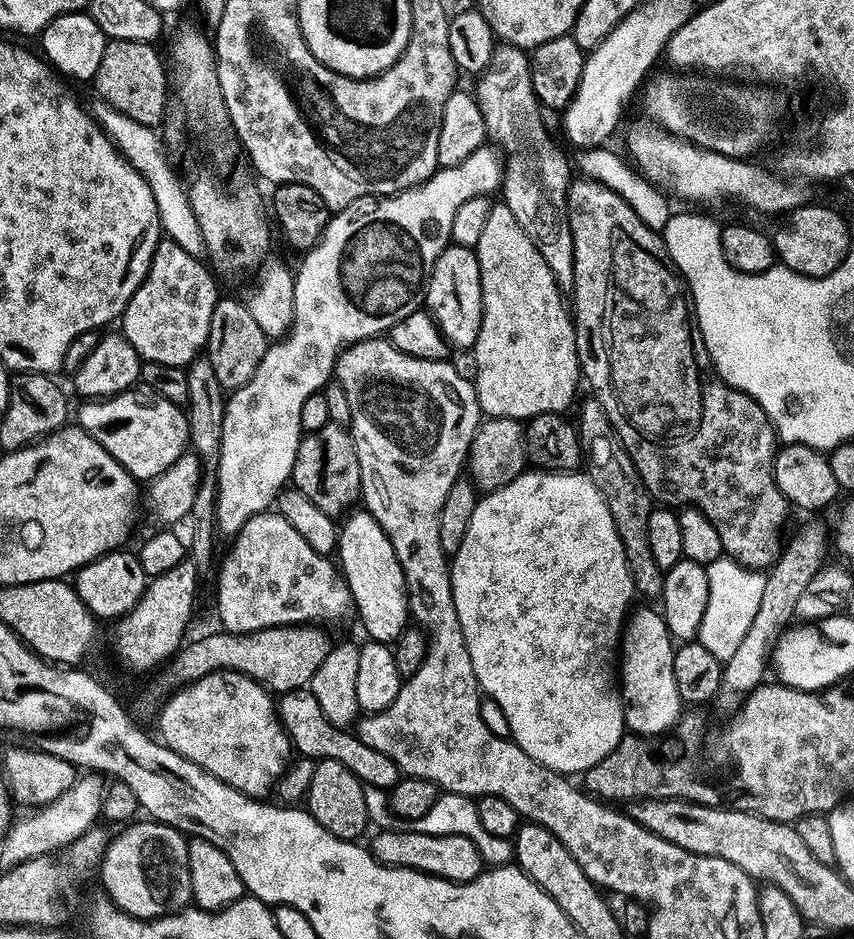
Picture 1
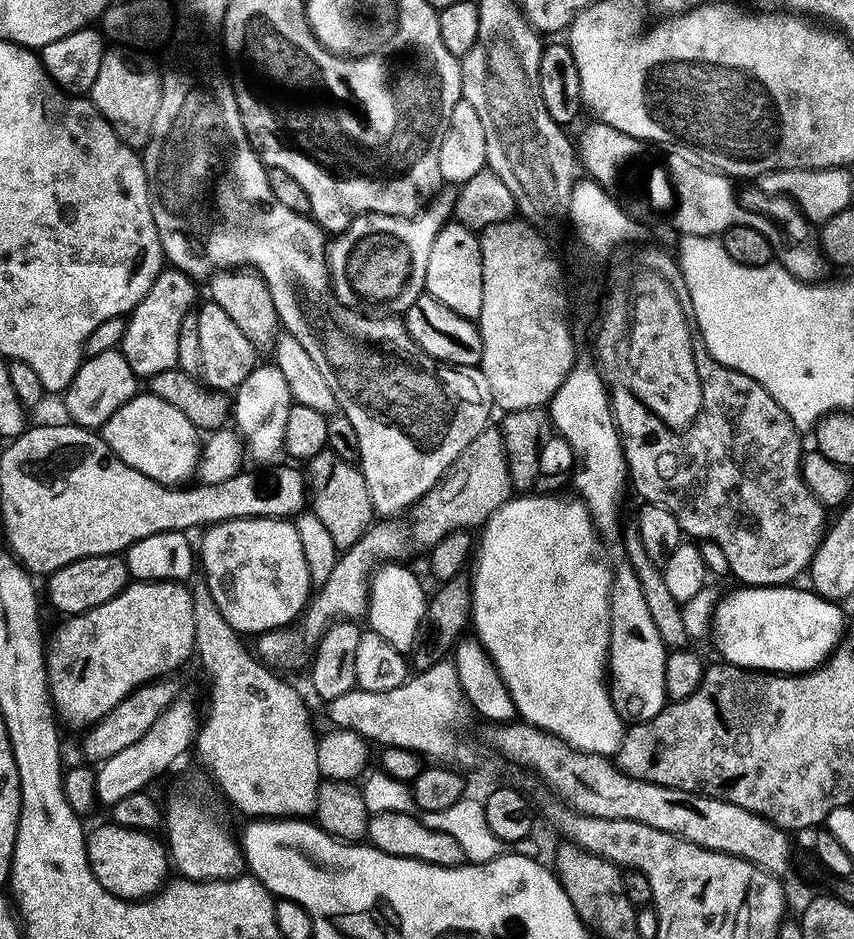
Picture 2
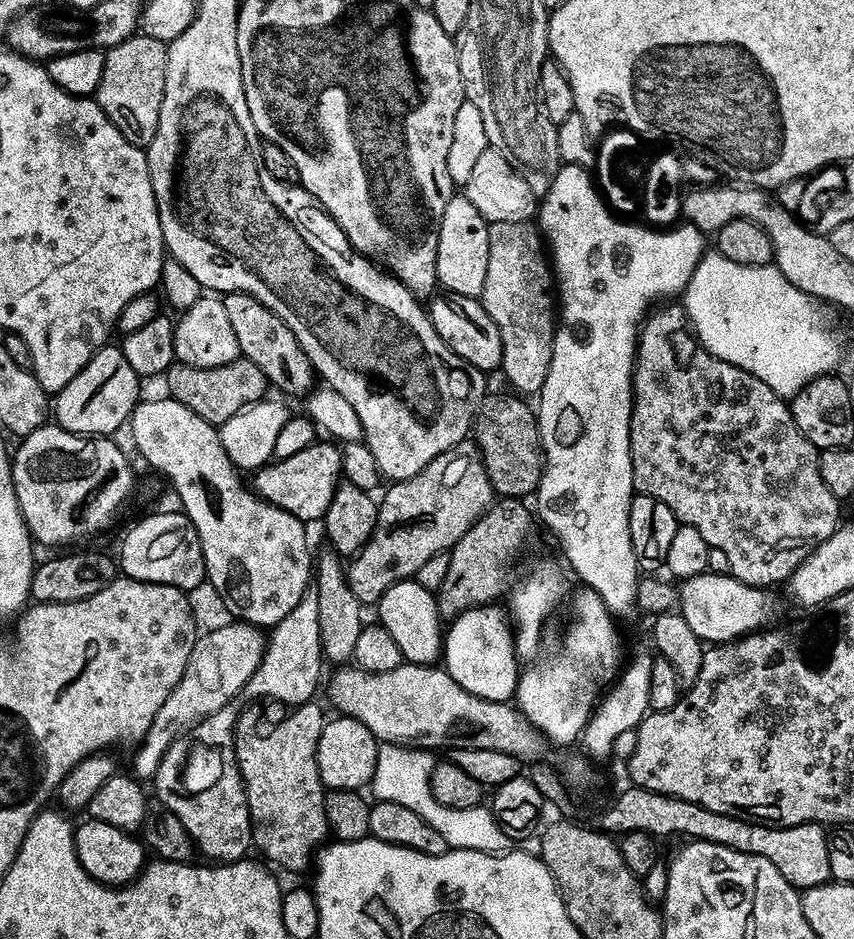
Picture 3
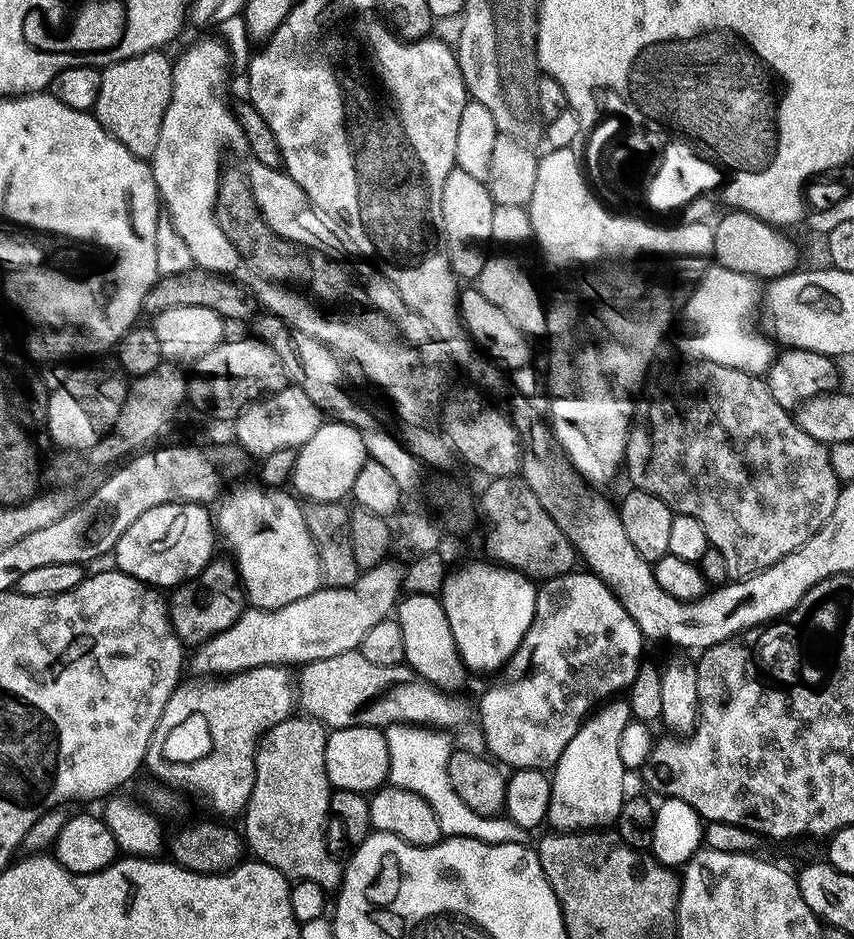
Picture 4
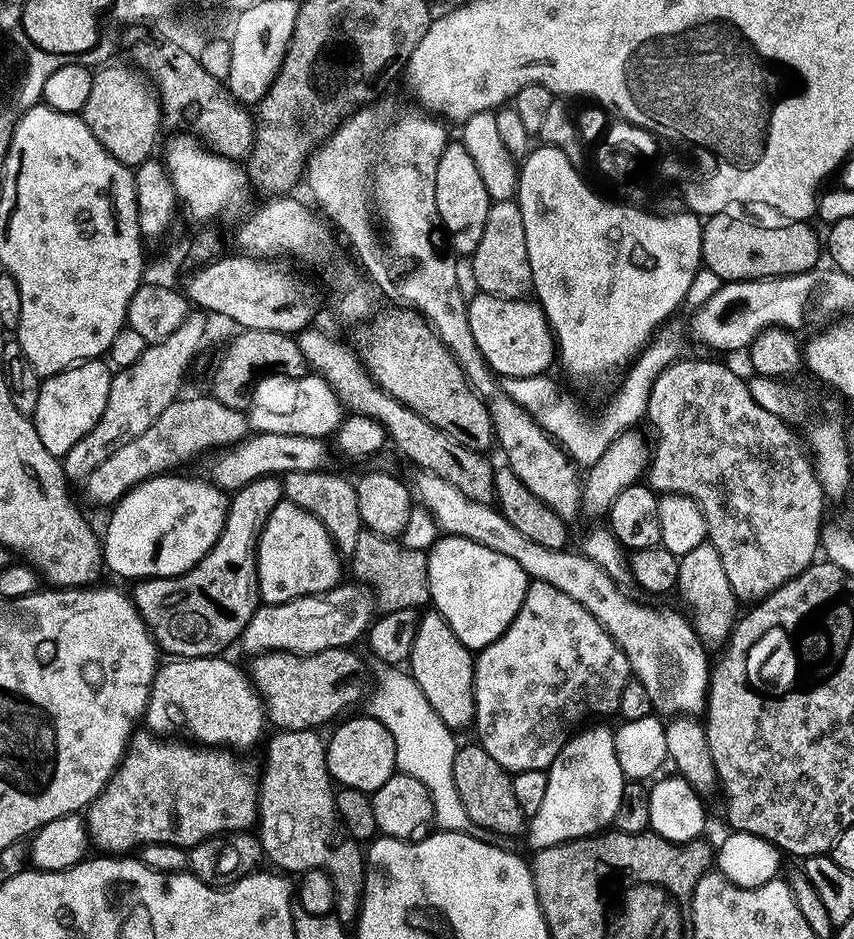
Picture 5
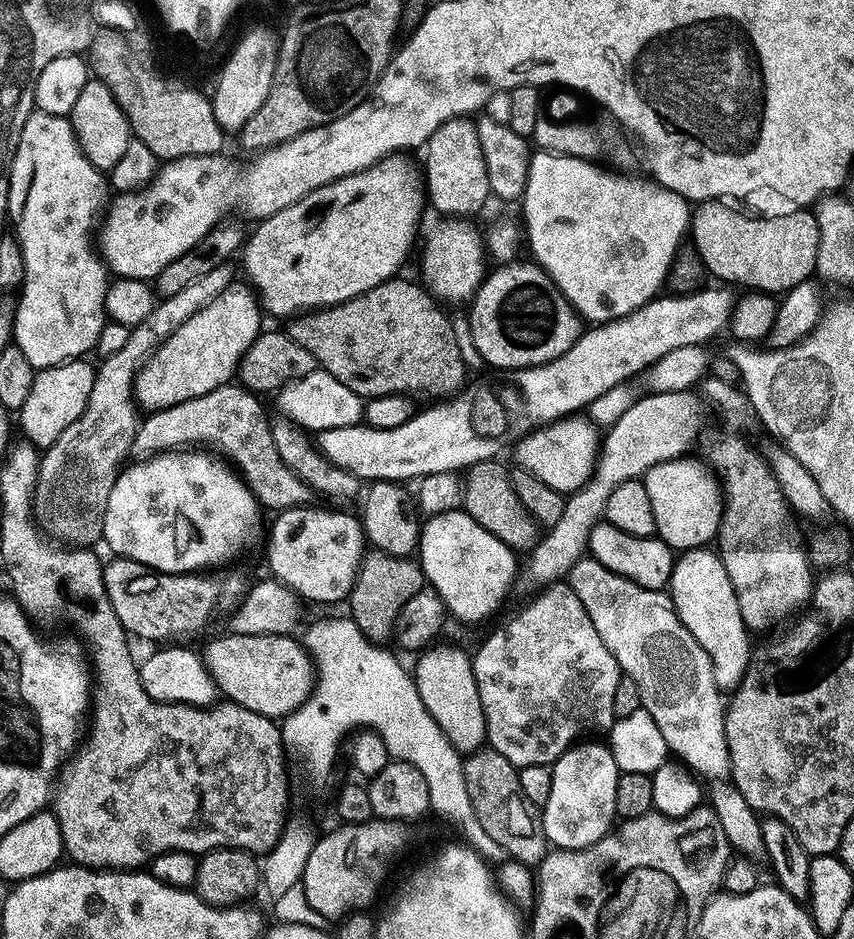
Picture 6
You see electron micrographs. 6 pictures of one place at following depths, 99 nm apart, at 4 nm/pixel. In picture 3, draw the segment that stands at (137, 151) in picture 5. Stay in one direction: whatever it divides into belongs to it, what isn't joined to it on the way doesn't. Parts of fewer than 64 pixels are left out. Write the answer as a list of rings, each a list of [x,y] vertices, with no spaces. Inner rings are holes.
[[[133,34],[120,45],[104,52],[102,82],[94,93],[96,104],[114,122],[118,134],[134,146],[147,149],[158,130],[162,98],[166,90],[168,44],[141,34]]]

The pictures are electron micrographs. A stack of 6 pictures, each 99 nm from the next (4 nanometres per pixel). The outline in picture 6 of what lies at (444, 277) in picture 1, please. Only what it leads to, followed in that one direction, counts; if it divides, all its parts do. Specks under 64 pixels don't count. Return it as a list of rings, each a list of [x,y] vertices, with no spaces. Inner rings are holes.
[[[455,116],[442,122],[428,140],[428,153],[422,160],[422,179],[426,196],[434,207],[448,218],[468,218],[490,200],[486,162],[482,158],[482,146],[478,142],[478,130],[471,119]]]

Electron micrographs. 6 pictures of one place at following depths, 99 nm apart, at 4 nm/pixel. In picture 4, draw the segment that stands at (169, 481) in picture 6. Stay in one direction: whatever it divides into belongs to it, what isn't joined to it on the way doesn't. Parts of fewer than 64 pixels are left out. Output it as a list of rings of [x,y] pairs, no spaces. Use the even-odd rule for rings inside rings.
[[[162,504],[146,510],[132,526],[118,538],[114,549],[115,567],[119,571],[143,580],[160,590],[171,590],[185,582],[192,582],[200,571],[214,558],[212,547],[218,544],[218,533],[214,527],[214,516],[203,504]]]

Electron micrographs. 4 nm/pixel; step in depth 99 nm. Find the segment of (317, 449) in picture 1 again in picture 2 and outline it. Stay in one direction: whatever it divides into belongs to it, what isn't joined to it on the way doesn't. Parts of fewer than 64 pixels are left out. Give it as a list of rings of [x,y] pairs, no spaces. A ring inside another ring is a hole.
[[[325,450],[307,461],[306,480],[310,485],[310,510],[320,519],[322,526],[326,526],[336,549],[354,546],[354,542],[358,542],[358,538],[362,538],[362,534],[366,534],[374,523],[370,486],[366,486],[366,478],[359,467],[353,461]]]

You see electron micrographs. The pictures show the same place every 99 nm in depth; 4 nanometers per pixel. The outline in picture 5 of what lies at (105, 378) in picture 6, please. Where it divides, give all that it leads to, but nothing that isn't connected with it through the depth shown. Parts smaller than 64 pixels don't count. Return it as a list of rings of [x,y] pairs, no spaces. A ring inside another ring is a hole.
[[[193,311],[160,344],[150,344],[129,368],[119,369],[110,382],[110,398],[106,398],[106,410],[102,418],[70,450],[64,457],[64,475],[69,481],[83,481],[96,466],[99,466],[118,450],[124,443],[138,438],[140,434],[151,426],[163,410],[170,406],[181,395],[180,383],[184,380],[184,371],[188,363],[196,356],[196,350],[204,340],[204,331],[208,328],[209,317],[203,311]]]

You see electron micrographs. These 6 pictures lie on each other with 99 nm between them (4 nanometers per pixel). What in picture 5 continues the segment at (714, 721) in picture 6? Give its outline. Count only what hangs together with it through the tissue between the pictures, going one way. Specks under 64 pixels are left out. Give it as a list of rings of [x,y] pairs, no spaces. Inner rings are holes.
[[[420,470],[410,480],[413,501],[427,509],[441,533],[470,538],[470,542],[482,542],[506,558],[514,558],[518,566],[532,580],[541,580],[574,598],[601,626],[612,635],[614,642],[624,651],[629,671],[642,682],[650,697],[653,711],[662,716],[697,715],[707,707],[708,682],[711,672],[710,659],[704,651],[706,645],[696,634],[695,627],[688,624],[676,612],[668,608],[655,608],[643,604],[624,593],[625,589],[602,570],[590,558],[579,551],[538,546],[538,542],[526,538],[522,530],[510,526],[510,522],[492,504],[474,502],[462,494],[456,486],[450,486],[432,472]]]

